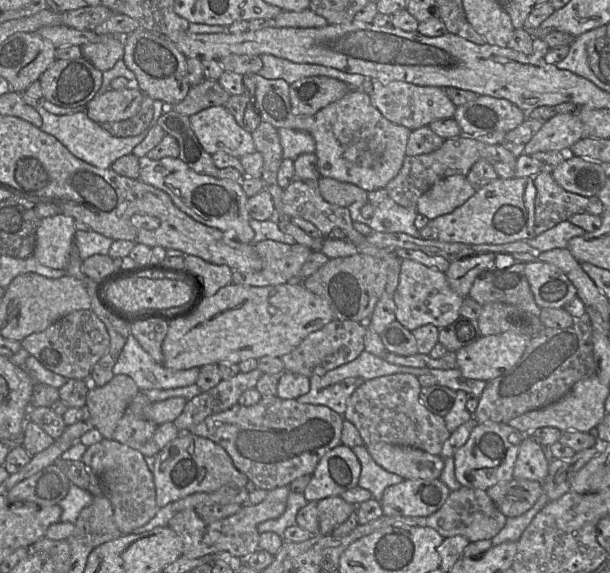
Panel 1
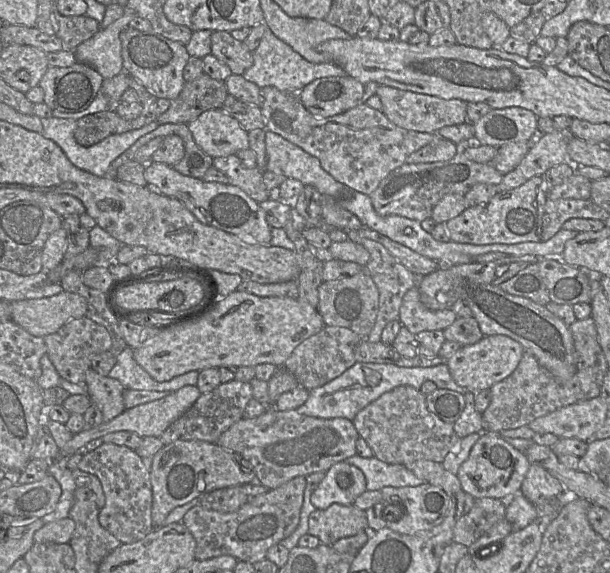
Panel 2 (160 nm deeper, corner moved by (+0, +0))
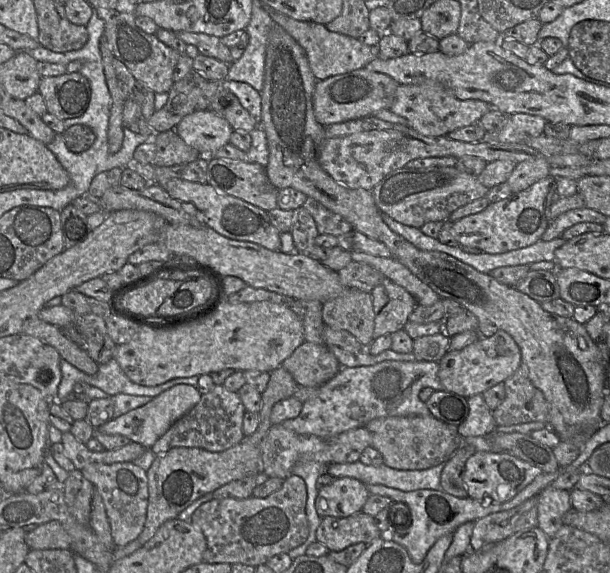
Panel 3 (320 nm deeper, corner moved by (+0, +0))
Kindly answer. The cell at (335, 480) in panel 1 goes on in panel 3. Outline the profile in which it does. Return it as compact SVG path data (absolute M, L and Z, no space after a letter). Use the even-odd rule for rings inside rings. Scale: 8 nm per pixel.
M339 477L319 488L316 510L320 517L348 517L361 512L370 493L367 486L356 478Z

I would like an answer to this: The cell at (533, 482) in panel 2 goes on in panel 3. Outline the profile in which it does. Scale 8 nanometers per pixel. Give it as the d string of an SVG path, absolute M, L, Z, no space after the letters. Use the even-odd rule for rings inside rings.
M547 487L538 494L538 527L553 537L563 525L563 515L572 507L570 491Z

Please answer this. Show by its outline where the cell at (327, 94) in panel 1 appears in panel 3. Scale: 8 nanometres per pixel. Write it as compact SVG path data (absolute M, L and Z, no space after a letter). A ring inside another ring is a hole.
M361 68L317 81L313 94L315 118L321 125L328 126L367 116L374 116L374 114L382 109L390 109L399 85L390 76L371 71L367 68Z

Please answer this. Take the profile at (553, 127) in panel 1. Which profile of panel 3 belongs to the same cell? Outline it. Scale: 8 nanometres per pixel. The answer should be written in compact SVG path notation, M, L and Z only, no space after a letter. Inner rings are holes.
M538 154L516 164L507 180L513 194L526 190L534 183L550 175L551 165L546 156Z

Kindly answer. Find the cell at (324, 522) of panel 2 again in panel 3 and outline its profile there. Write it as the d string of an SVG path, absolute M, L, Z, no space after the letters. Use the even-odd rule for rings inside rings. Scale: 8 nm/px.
M363 511L348 517L325 516L316 530L316 539L329 551L341 551L348 546L363 542L370 544L383 535L373 516Z

